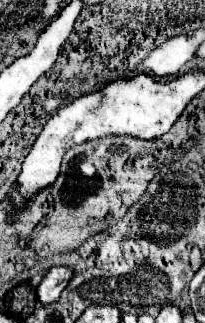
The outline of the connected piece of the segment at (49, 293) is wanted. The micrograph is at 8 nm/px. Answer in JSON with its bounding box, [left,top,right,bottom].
[37,266,73,304]

